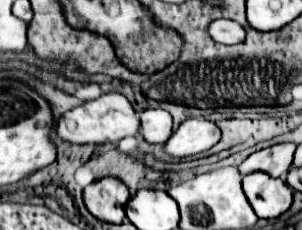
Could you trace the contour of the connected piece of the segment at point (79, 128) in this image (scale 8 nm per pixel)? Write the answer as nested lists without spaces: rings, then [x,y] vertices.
[[[118,92],[102,94],[94,100],[88,100],[68,112],[56,124],[56,136],[70,144],[102,144],[102,142],[118,142],[124,136],[138,134],[138,114],[132,110],[132,104]]]

